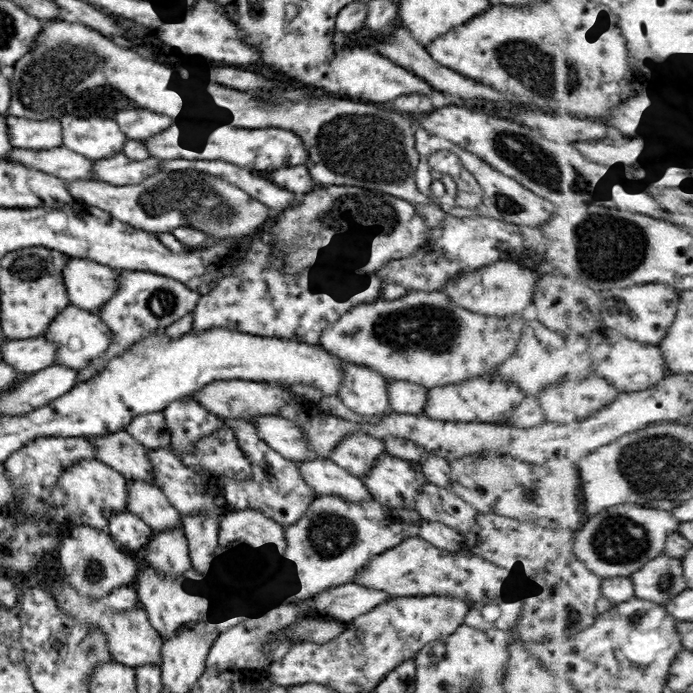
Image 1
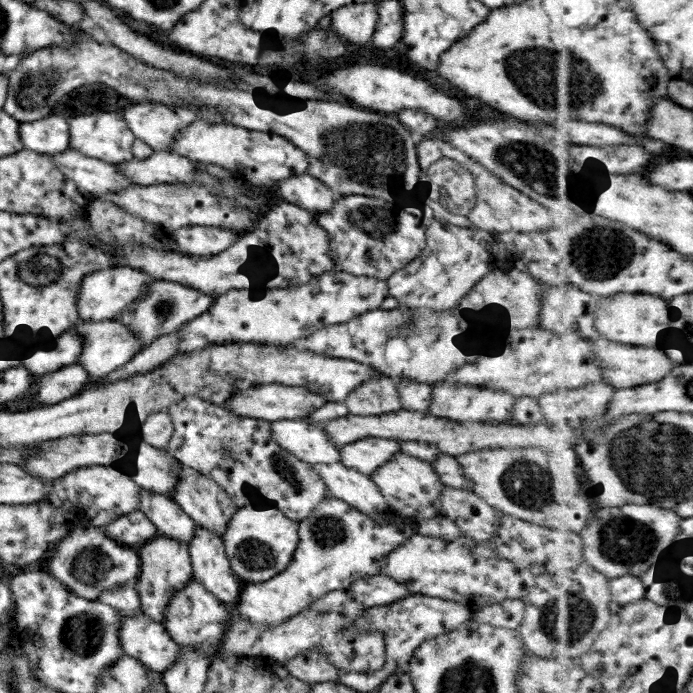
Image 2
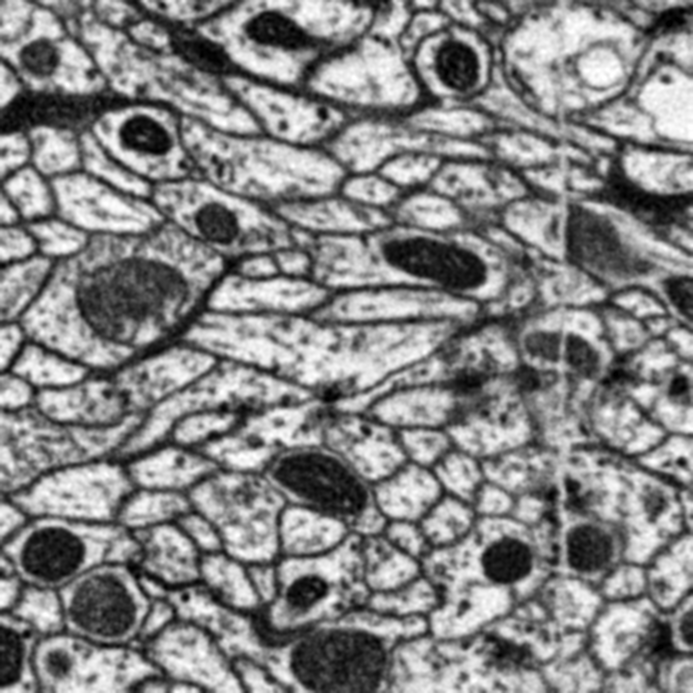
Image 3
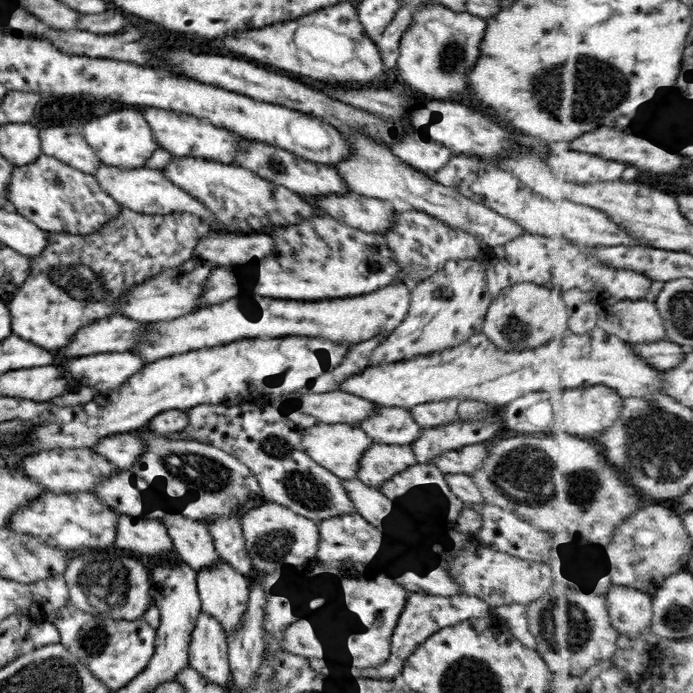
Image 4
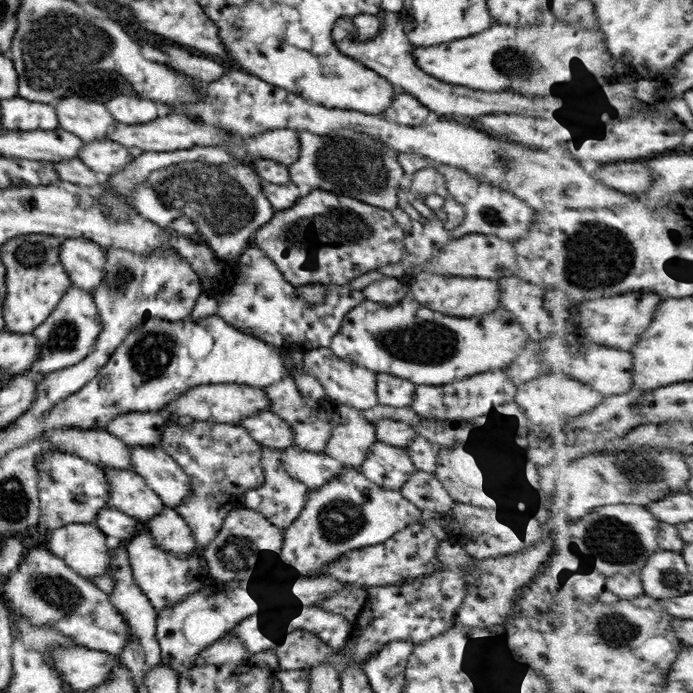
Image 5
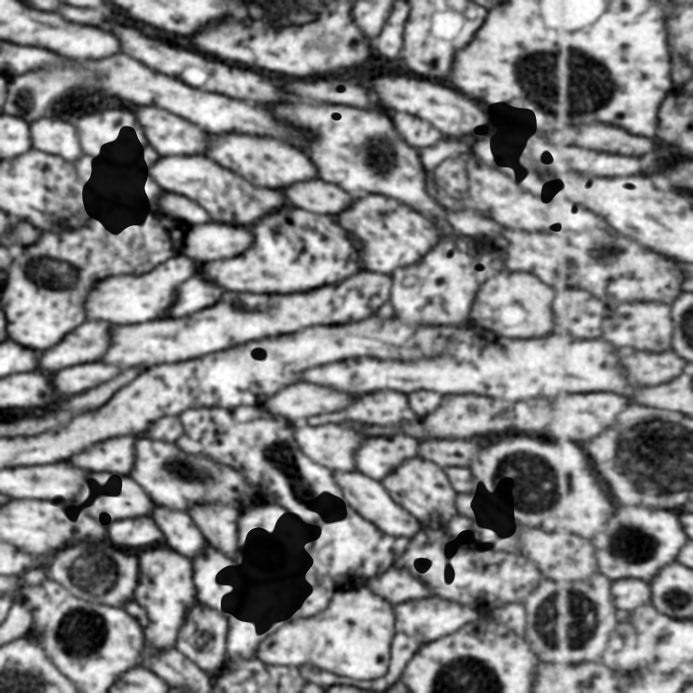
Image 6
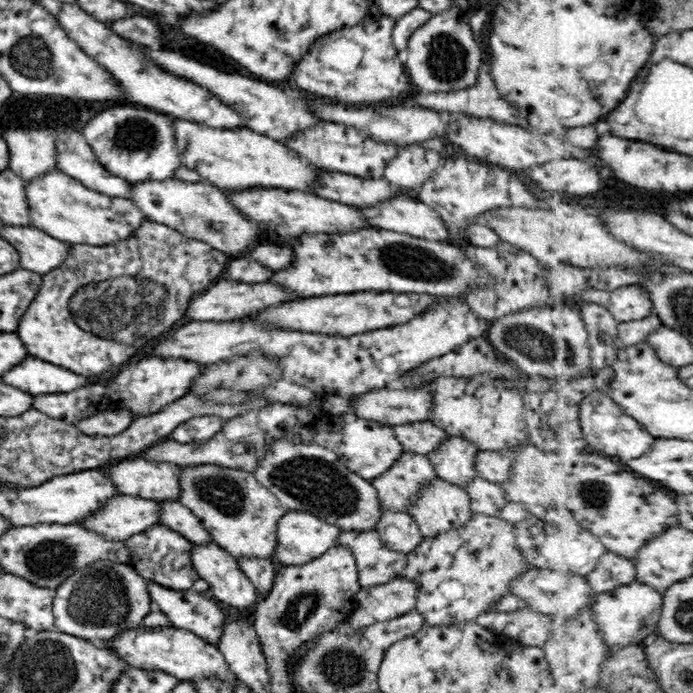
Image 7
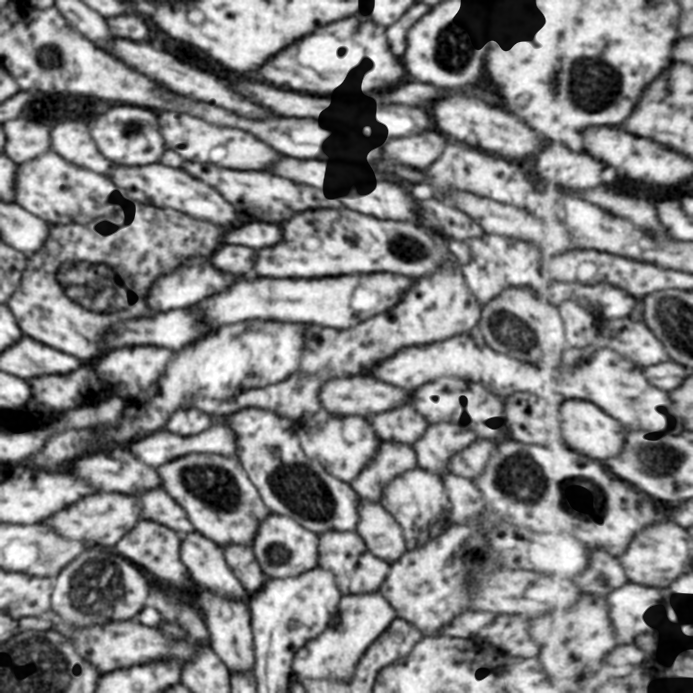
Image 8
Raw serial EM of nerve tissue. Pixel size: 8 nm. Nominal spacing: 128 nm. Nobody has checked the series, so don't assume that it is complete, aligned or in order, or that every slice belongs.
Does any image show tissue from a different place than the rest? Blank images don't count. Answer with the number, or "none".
none

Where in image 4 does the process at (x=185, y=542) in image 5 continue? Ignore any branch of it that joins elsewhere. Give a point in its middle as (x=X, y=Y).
(x=173, y=589)

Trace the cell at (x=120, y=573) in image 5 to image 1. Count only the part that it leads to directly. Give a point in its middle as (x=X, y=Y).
(x=148, y=678)

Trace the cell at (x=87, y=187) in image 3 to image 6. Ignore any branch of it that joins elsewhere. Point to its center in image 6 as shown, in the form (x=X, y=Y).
(x=41, y=190)

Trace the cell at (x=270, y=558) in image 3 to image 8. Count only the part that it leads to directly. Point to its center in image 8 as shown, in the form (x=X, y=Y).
(x=221, y=502)

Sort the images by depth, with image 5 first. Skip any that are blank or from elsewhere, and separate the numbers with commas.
5, 1, 2, 6, 4, 8, 7, 3

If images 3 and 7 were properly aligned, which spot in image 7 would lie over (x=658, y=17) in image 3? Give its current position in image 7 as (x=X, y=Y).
(x=655, y=18)

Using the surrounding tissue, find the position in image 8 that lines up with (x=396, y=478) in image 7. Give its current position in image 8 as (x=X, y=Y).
(x=383, y=481)

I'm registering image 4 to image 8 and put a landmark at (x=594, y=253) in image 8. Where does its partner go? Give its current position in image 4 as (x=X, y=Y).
(x=606, y=248)

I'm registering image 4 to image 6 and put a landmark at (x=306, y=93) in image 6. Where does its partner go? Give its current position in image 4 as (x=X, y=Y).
(x=305, y=90)

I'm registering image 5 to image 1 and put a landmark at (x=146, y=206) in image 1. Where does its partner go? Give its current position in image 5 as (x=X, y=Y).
(x=151, y=197)

